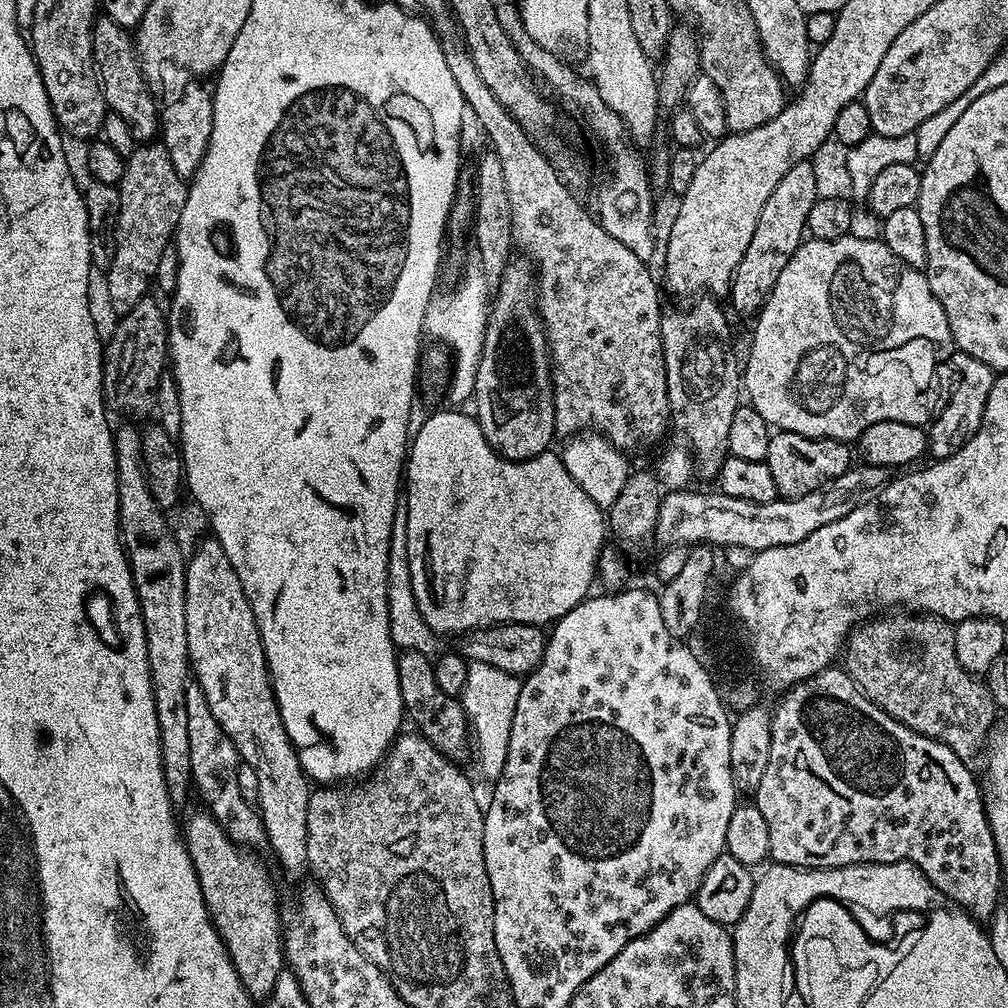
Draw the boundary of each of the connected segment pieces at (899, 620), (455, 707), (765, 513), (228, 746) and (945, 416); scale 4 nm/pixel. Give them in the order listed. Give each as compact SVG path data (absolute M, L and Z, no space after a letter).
M896 614L869 618L849 632L842 652L844 671L886 714L918 734L942 741L958 758L972 762L985 751L989 733L998 720L987 683L958 662L954 650L956 629L949 621L927 614L892 615Z
M401 651L396 657L396 665L398 690L402 694L407 719L413 720L416 723L413 724L415 731L429 740L445 756L456 758L456 755L470 744L470 725L463 704L457 697L448 696L442 690L438 690L438 682L434 682L433 661L429 657L417 652Z
M873 464L853 466L825 488L793 500L778 498L774 502L746 502L746 498L730 498L730 494L719 490L712 493L672 490L660 501L654 536L664 546L711 544L721 549L746 546L754 554L774 546L790 546L802 542L802 538L814 534L821 526L830 526L830 522L838 522L840 516L850 514L850 510L879 492L889 479L889 469Z
M189 686L186 690L186 731L190 737L190 766L195 795L200 795L203 807L226 830L235 844L249 850L264 848L265 834L260 813L253 803L244 797L238 786L238 766L242 763L234 742L227 736L206 702L199 686Z
M956 350L950 357L950 364L956 367L960 377L956 380L956 389L948 396L944 409L931 417L927 425L928 451L927 455L933 461L945 460L954 455L980 428L982 414L986 410L986 398L990 398L990 390L994 386L997 373L993 372L986 362L978 362L978 358L970 358L970 354Z

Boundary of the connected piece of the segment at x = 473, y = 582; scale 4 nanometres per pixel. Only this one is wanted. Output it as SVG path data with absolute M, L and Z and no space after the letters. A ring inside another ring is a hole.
M452 410L452 411L456 411L456 412L436 412L436 413L434 413L434 414L433 414L433 416L428 416L428 417L426 417L426 418L425 418L425 420L424 420L424 425L422 425L422 426L421 426L421 428L420 428L420 429L418 429L418 430L417 430L417 432L416 432L416 437L414 437L414 438L413 438L413 440L412 440L412 445L410 445L410 446L409 446L409 448L408 448L408 493L406 493L406 499L407 499L407 501L408 501L408 513L407 513L407 514L406 514L406 550L407 550L407 551L408 551L408 561L409 561L409 562L410 562L410 582L411 582L411 583L412 583L412 585L413 585L413 586L414 586L414 599L415 599L415 600L417 600L417 602L418 602L418 610L422 610L422 618L426 618L426 626L430 626L430 630L434 630L434 631L435 631L435 632L436 632L436 634L437 634L437 636L439 636L439 637L441 637L441 638L447 638L447 636L450 636L450 635L452 635L452 634L453 634L453 633L454 633L454 632L460 632L460 633L459 633L459 634L467 634L467 633L470 633L470 632L473 632L473 631L475 631L475 630L476 630L476 629L478 629L478 628L492 628L492 627L493 627L493 626L495 626L495 624L538 624L538 625L541 625L541 626L548 626L548 625L551 625L551 624L552 624L552 623L553 623L553 622L555 622L555 621L557 621L557 620L560 620L560 619L561 619L561 618L562 618L562 617L564 617L564 616L565 616L565 614L566 614L566 613L567 613L567 612L569 612L569 611L570 611L570 610L574 610L574 606L578 606L578 605L579 605L579 604L580 604L580 603L581 603L581 602L583 602L583 601L584 601L584 600L586 600L586 599L588 599L588 597L589 597L589 595L590 595L590 593L591 593L591 592L592 592L592 591L593 591L593 588L592 588L592 580L593 580L593 584L594 584L594 579L595 579L595 576L596 576L596 569L597 569L597 566L598 566L598 559L599 559L599 552L600 552L600 550L601 550L601 548L603 548L603 547L605 547L605 544L606 544L606 540L604 540L604 532L605 532L605 536L606 536L606 512L605 512L605 509L603 509L603 508L600 508L600 507L598 507L598 506L597 506L597 504L596 504L596 503L595 503L595 502L594 502L594 498L590 498L590 494L586 494L586 490L582 490L582 486L578 486L578 482L574 482L574 478L570 478L570 474L569 474L569 473L568 473L568 472L567 472L567 471L566 471L566 469L564 469L564 461L563 461L563 459L561 459L561 457L560 457L560 456L559 456L559 455L557 455L557 453L556 453L556 456L555 456L555 454L554 454L554 452L555 452L555 451L552 451L552 450L549 450L549 451L547 451L547 452L543 452L543 453L542 453L542 454L538 454L538 455L537 455L537 456L535 456L535 457L534 457L534 458L530 458L530 459L529 459L529 460L505 460L505 459L504 459L504 457L502 457L502 456L500 456L500 455L498 455L498 454L497 454L497 453L496 453L496 451L494 451L494 450L493 450L493 448L492 448L492 447L490 447L490 446L489 446L489 444L488 444L488 443L487 443L487 442L486 442L486 438L485 438L485 437L484 437L484 435L483 435L483 434L482 434L482 430L481 430L481 429L480 429L480 423L478 423L478 421L477 421L477 420L476 420L476 417L475 417L475 415L472 415L472 414L469 414L469 413L468 413L468 416L467 416L467 414L466 414L466 413L464 413L464 412L460 412L460 411L464 411L464 410ZM520 587L524 587L524 588L528 588L528 587L529 587L529 588L528 588L528 596L524 596L524 597L522 597L522 598L521 598L521 600L520 600L520 596L519 596L519 594L518 594L518 593L516 593L516 591L518 591L518 590L519 590L519 588L520 588Z

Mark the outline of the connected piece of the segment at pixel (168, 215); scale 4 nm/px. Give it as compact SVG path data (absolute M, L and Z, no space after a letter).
M160 142L139 145L124 161L124 176L118 185L120 209L116 223L114 262L107 270L110 304L118 317L124 316L143 296L149 295L148 283L160 268L164 251L169 251L176 235L182 206L186 206L188 184L179 176L167 150Z

